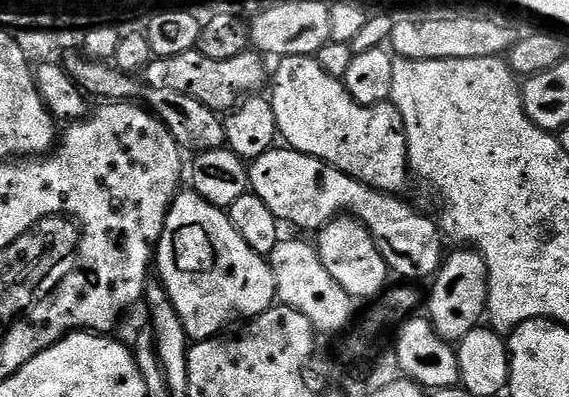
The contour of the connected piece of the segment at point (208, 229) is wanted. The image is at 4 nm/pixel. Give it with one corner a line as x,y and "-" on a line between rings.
195,191
177,192
172,206
168,209
164,230
154,253
154,261
160,265
160,277
164,280
164,289
168,292
171,308
178,311
184,330
193,342
207,341
210,337
223,334
231,321
239,317
251,319
260,317
267,309
277,304
276,280
271,264
261,254
255,253
238,235
234,223
225,210
211,205

